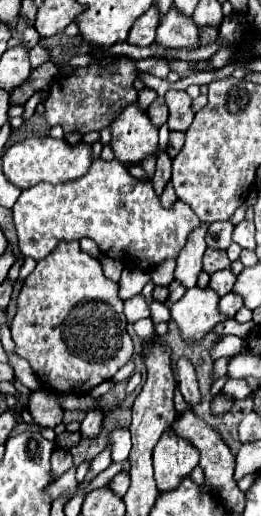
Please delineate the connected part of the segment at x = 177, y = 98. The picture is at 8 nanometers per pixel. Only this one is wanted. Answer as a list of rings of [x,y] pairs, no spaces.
[[[169,90],[165,94],[165,104],[169,109],[169,117],[167,120],[167,126],[169,130],[179,130],[179,132],[185,132],[191,122],[193,122],[193,116],[195,112],[191,110],[191,98],[185,90]]]

